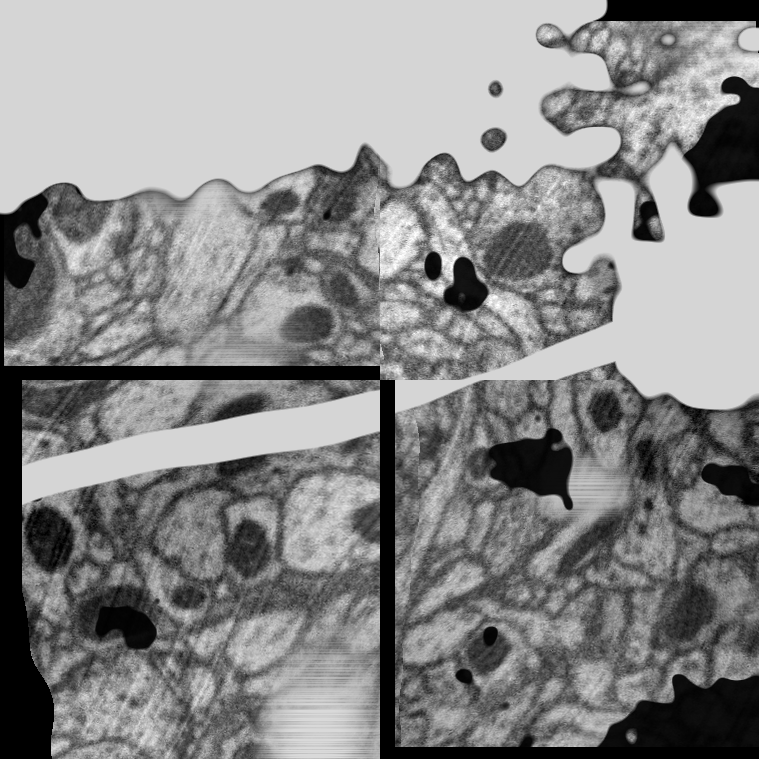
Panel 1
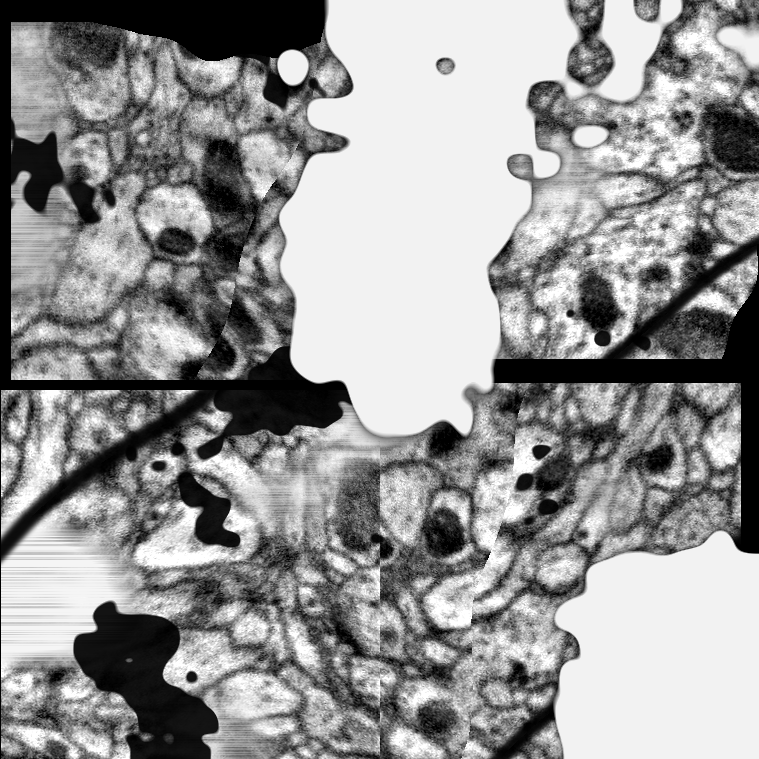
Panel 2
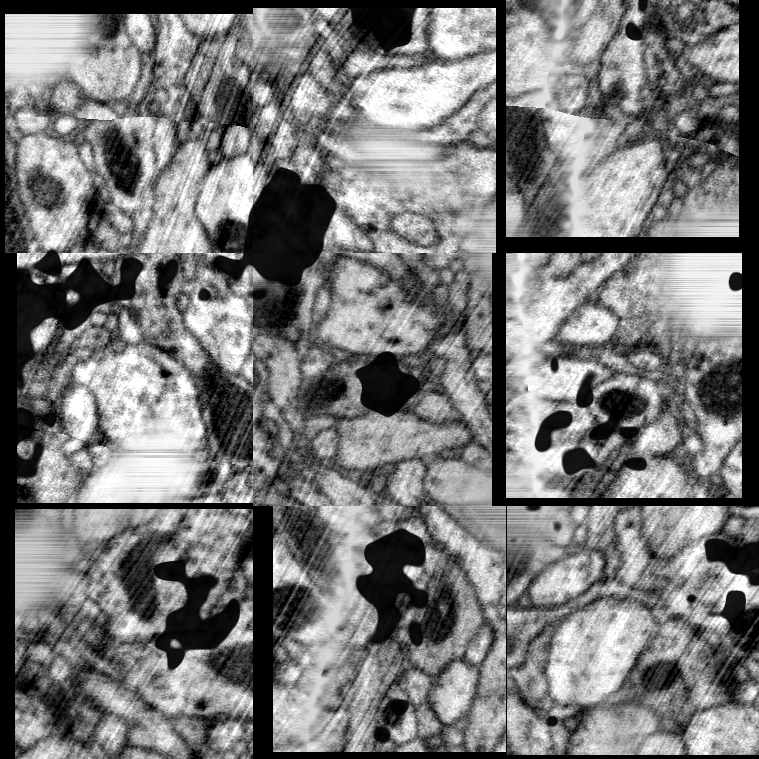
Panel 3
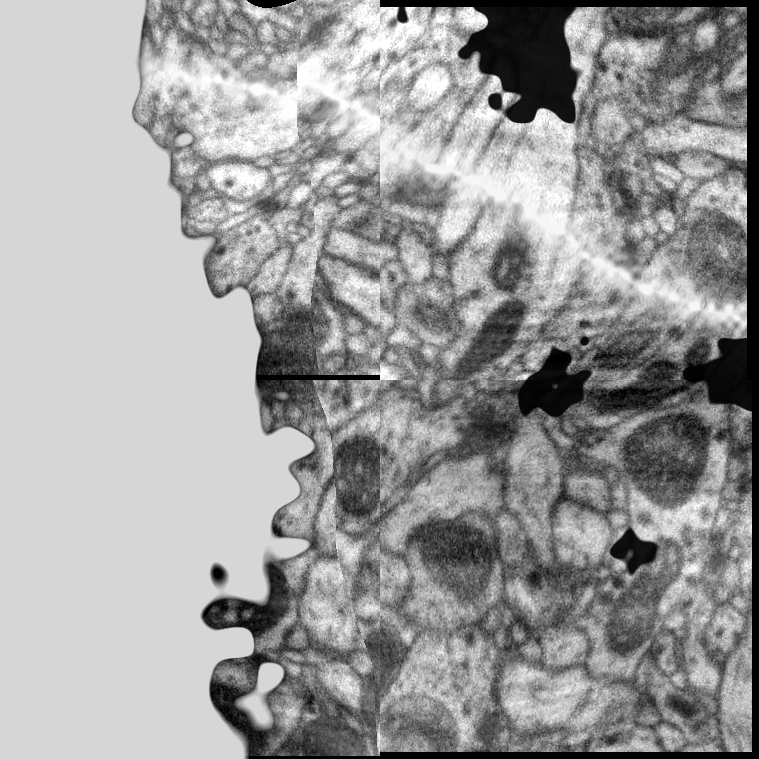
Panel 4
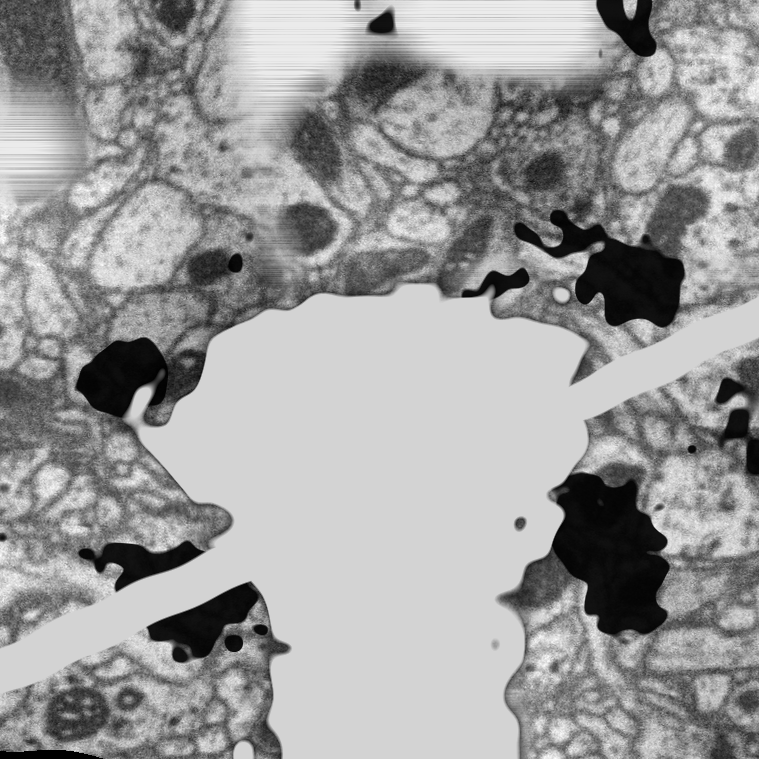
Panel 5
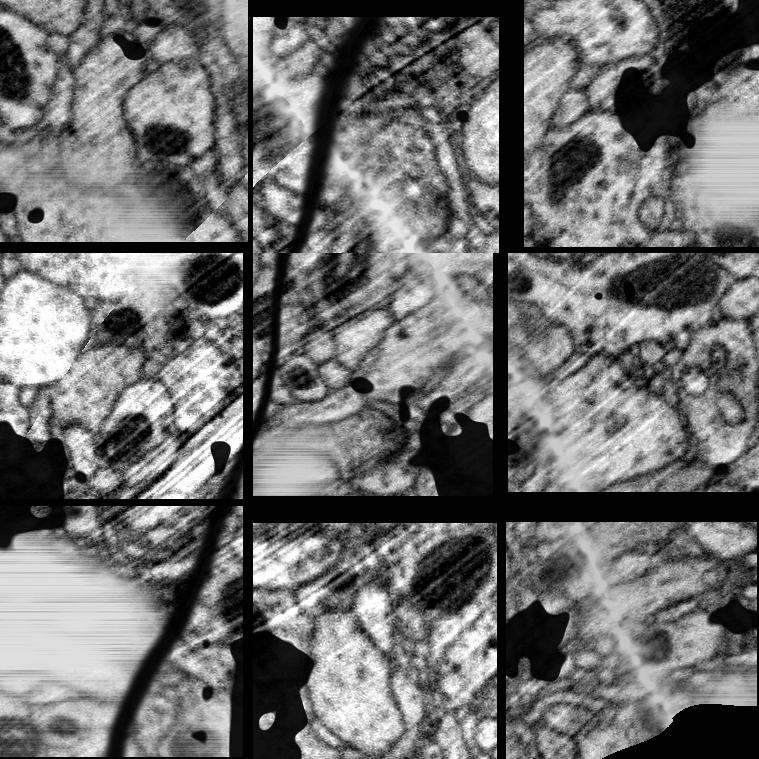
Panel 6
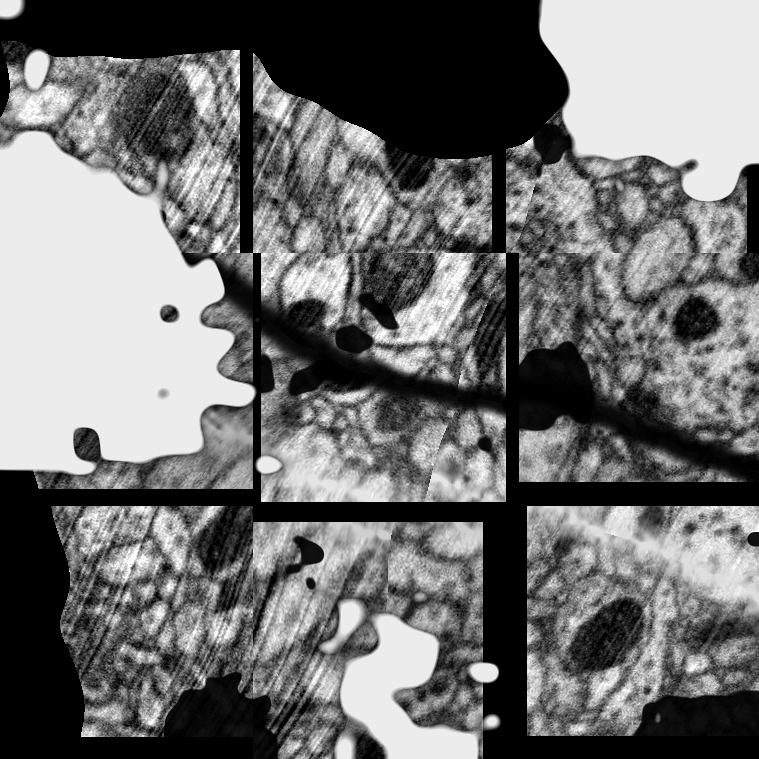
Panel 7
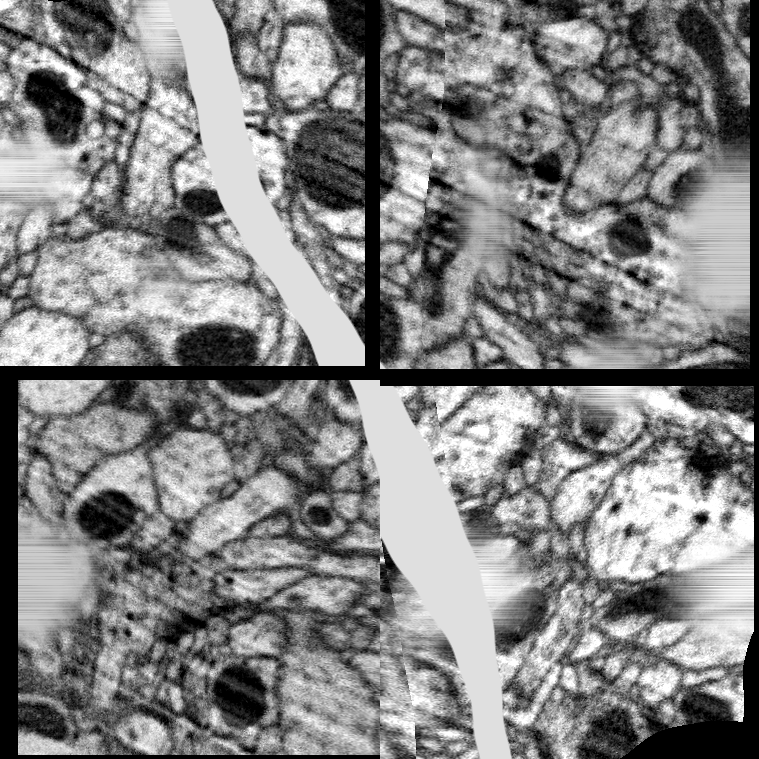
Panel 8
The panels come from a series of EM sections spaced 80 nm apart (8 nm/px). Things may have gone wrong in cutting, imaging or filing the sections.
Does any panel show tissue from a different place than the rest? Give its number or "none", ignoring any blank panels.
4

